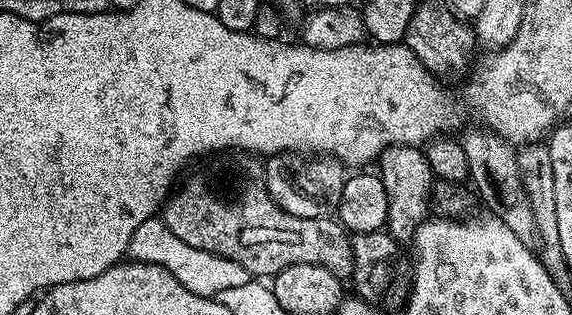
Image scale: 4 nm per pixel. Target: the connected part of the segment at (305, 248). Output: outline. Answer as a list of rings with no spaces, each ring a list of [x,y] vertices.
[[[231,151],[212,161],[215,162],[197,170],[192,177],[184,176],[183,186],[181,181],[161,210],[163,221],[177,239],[189,243],[189,247],[201,247],[201,251],[241,263],[255,279],[274,278],[285,267],[293,267],[293,263],[313,263],[325,267],[325,271],[333,271],[341,279],[350,278],[351,237],[338,220],[301,219],[289,215],[289,211],[281,211],[271,201],[265,183],[265,165],[258,156]]]

